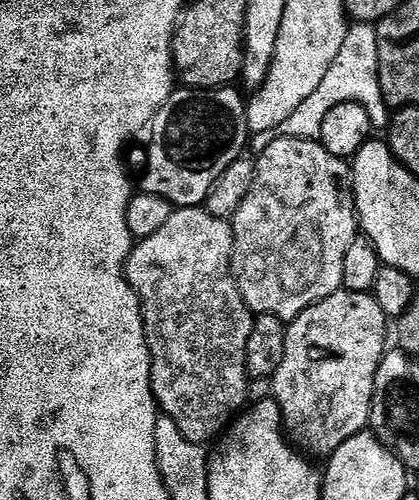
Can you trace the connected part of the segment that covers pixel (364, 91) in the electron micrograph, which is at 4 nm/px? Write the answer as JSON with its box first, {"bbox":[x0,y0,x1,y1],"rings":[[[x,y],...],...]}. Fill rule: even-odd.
{"bbox":[250,33,390,152],"rings":[[[348,33],[346,44],[342,44],[342,52],[338,52],[336,64],[330,68],[330,72],[326,72],[322,84],[318,84],[318,88],[310,96],[310,100],[305,100],[296,109],[294,116],[290,116],[290,120],[278,124],[278,128],[255,135],[250,142],[251,149],[254,148],[253,151],[256,152],[265,150],[270,144],[274,144],[274,140],[282,140],[283,138],[319,139],[322,132],[322,120],[326,120],[330,108],[338,108],[338,104],[346,104],[347,102],[362,104],[362,108],[366,108],[366,116],[370,116],[373,131],[380,132],[387,127],[390,121],[390,108],[384,103],[382,96],[380,77],[378,76],[378,48],[376,47],[376,39],[371,33]]]}

